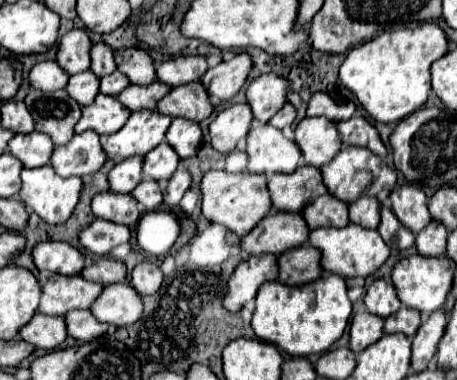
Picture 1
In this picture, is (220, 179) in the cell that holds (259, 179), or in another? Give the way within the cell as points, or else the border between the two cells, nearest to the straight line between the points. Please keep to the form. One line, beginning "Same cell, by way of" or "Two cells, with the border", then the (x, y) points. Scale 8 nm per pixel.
Same cell, by way of (239, 177)

